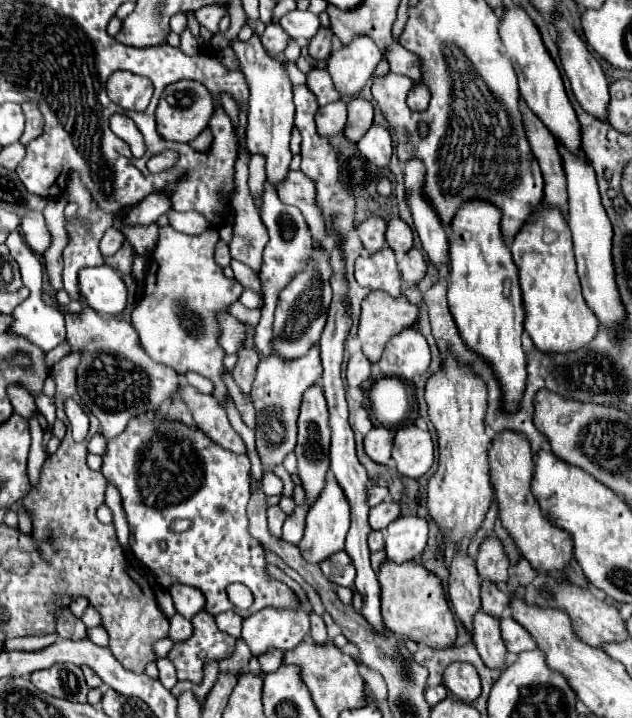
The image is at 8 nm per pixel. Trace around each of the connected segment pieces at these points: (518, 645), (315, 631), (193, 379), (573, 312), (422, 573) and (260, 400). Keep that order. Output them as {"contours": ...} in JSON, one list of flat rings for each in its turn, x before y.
{"contours":[[[505,616,501,620,501,634,503,634,503,640,507,644,507,650,513,654,537,648,533,636,519,622,515,622,511,616]],[[311,612,311,638,315,644,323,646,323,644,329,644,329,638,327,638,327,630,325,630,325,622,321,616,313,614]],[[188,372,185,374,186,380,188,384,193,386,197,391,201,392,202,394,211,394,213,391,214,385,211,381,206,380,206,378,194,373]],[[539,206,531,220,523,222,511,240,513,260,519,268,519,282,525,308,525,330,541,352,571,352,587,346,595,334,599,320,587,306,573,258,573,242,567,218,559,208]],[[385,560,379,566,377,578,381,582,381,612,387,630,435,650,447,648,455,642,455,620,447,606,441,580,435,574,427,572,421,564,415,562,395,564,391,560]],[[311,346,311,350,305,356,293,360,285,360,279,354,271,354,259,360,257,376,253,380,251,400,257,410,257,428,255,428,257,452,265,472,271,472,271,468,281,464,283,458,295,448,301,398,305,390,317,384,319,380,321,380,321,358,317,346]]]}

